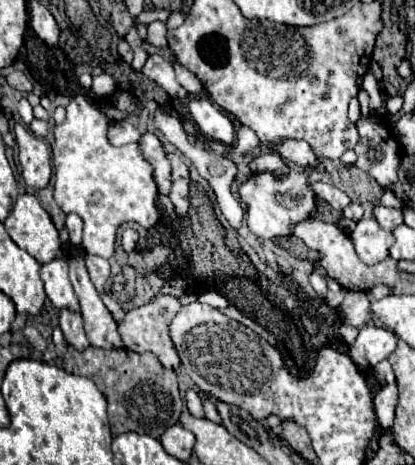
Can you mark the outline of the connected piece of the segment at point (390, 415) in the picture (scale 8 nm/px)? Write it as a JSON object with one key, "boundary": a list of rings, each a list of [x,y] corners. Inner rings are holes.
{"boundary":[[[396,383],[382,387],[382,391],[374,397],[376,417],[378,417],[378,423],[380,423],[384,429],[390,429],[390,427],[392,427],[396,405],[398,405],[398,385],[396,385]]]}

